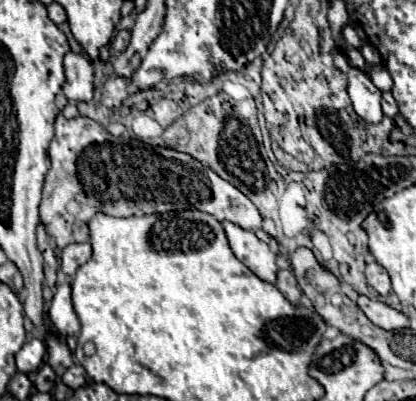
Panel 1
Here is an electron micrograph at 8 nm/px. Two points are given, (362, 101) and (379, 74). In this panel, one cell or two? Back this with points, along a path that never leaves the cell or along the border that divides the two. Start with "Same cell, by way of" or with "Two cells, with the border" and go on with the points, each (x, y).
Two cells, with the border (369, 75), (371, 81), (375, 84), (376, 88), (378, 88), (378, 90), (380, 90), (380, 92), (382, 93)

